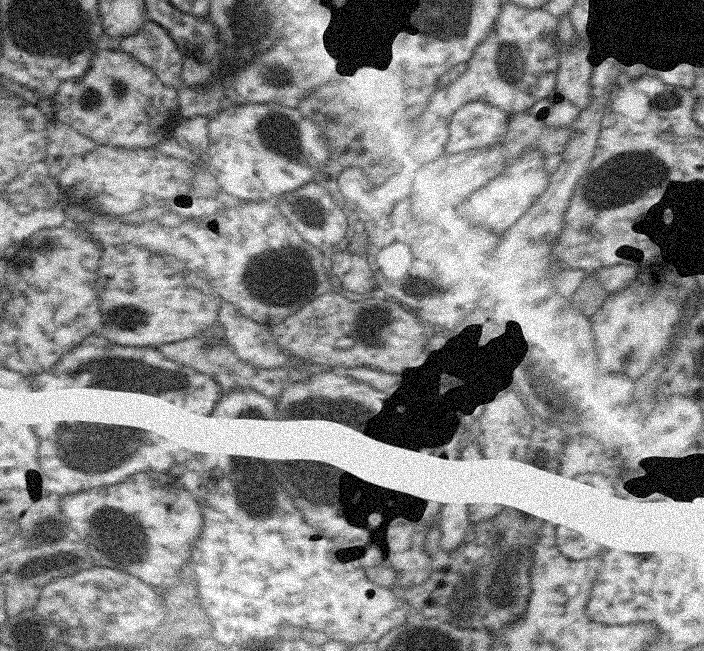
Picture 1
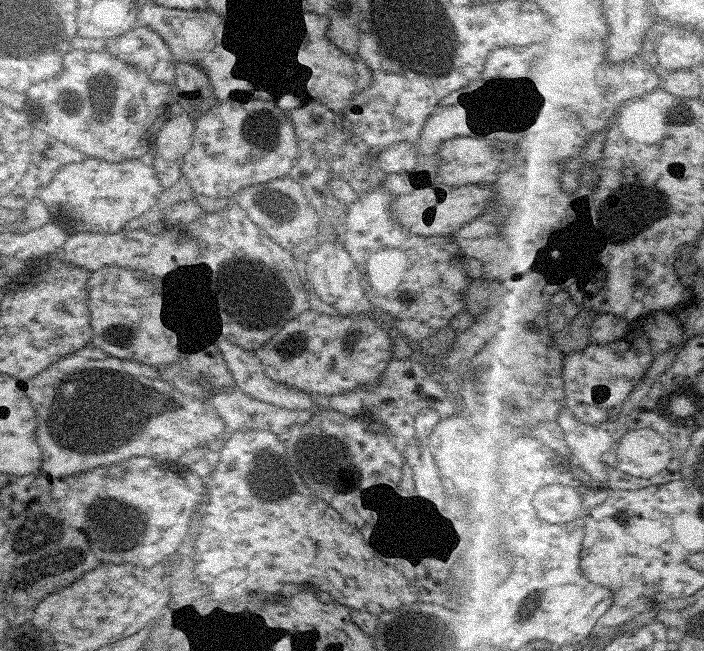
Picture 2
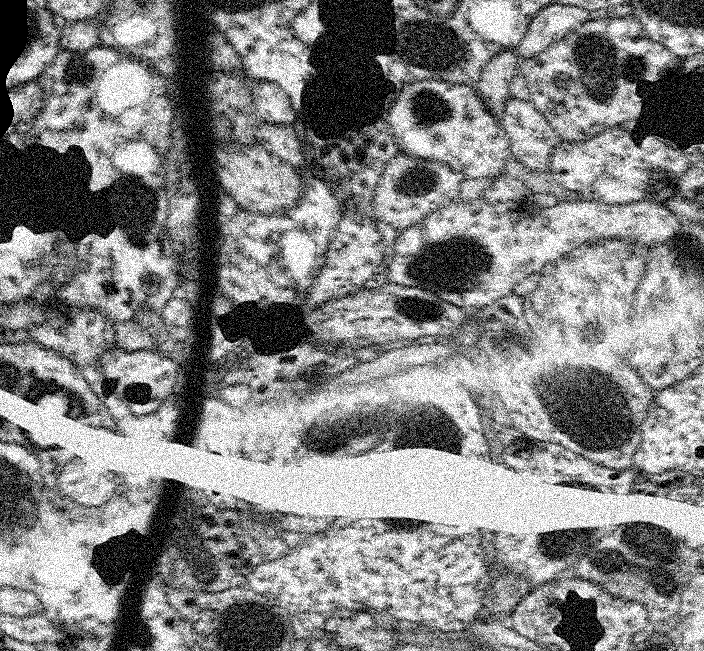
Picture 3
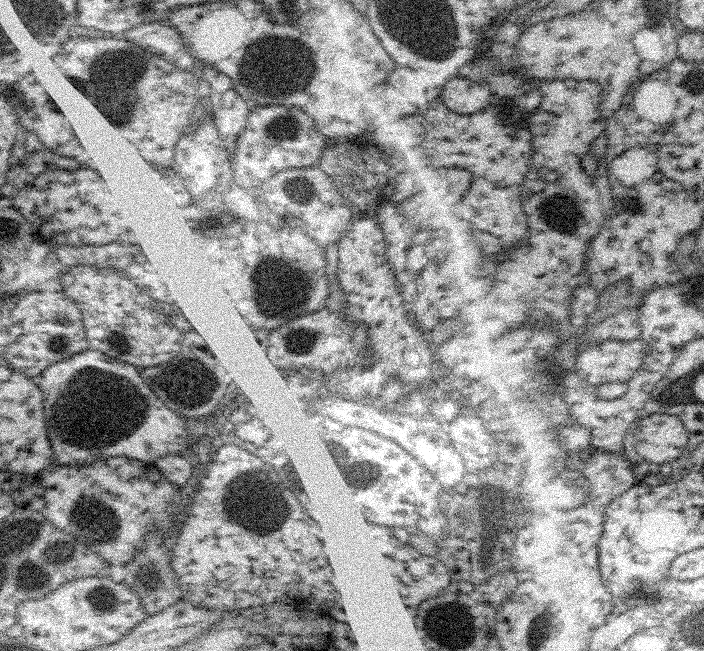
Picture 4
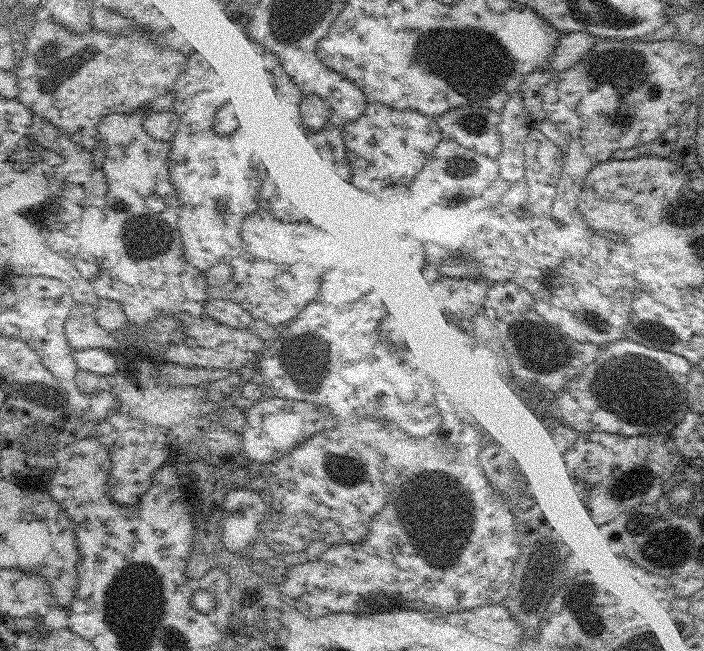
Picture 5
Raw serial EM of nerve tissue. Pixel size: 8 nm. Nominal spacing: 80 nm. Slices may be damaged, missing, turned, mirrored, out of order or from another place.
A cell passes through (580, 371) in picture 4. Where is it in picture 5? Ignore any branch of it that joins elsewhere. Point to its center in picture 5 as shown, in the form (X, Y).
(101, 363)

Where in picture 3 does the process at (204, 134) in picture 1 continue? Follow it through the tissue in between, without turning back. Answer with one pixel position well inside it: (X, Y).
(531, 138)

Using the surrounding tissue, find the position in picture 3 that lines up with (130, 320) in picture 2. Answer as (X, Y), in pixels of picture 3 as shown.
(584, 311)

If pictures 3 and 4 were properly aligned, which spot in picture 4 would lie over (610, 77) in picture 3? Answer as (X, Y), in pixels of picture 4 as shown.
(104, 96)

